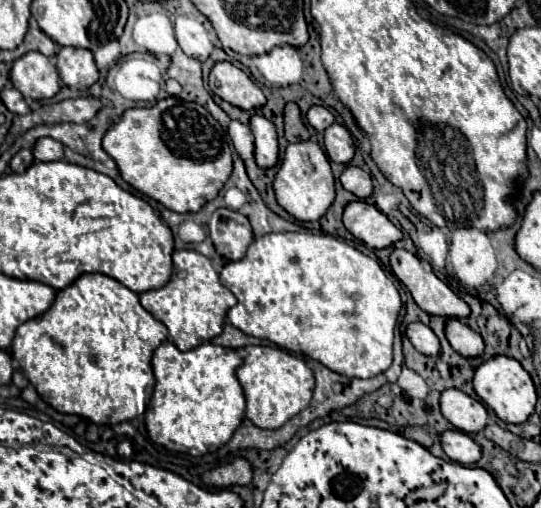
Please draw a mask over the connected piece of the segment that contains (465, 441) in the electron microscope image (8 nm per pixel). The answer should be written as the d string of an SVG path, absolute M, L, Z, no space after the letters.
M447 429L441 433L441 447L451 461L461 465L473 465L481 459L481 447L463 431Z

